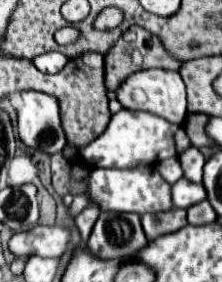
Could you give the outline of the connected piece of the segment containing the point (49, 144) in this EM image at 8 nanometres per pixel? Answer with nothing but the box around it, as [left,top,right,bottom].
[17,91,65,155]

